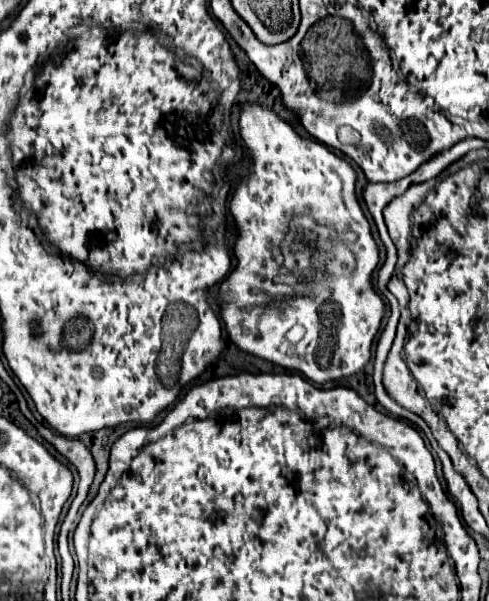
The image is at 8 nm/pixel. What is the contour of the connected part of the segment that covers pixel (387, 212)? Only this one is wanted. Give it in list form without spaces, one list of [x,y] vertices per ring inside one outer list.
[[[435,178],[421,184],[411,184],[403,196],[393,198],[383,208],[385,226],[389,228],[389,236],[397,248],[397,268],[407,262],[407,216],[411,216],[411,208],[415,208],[415,200],[419,200],[419,196],[423,196],[431,184],[435,184]]]

